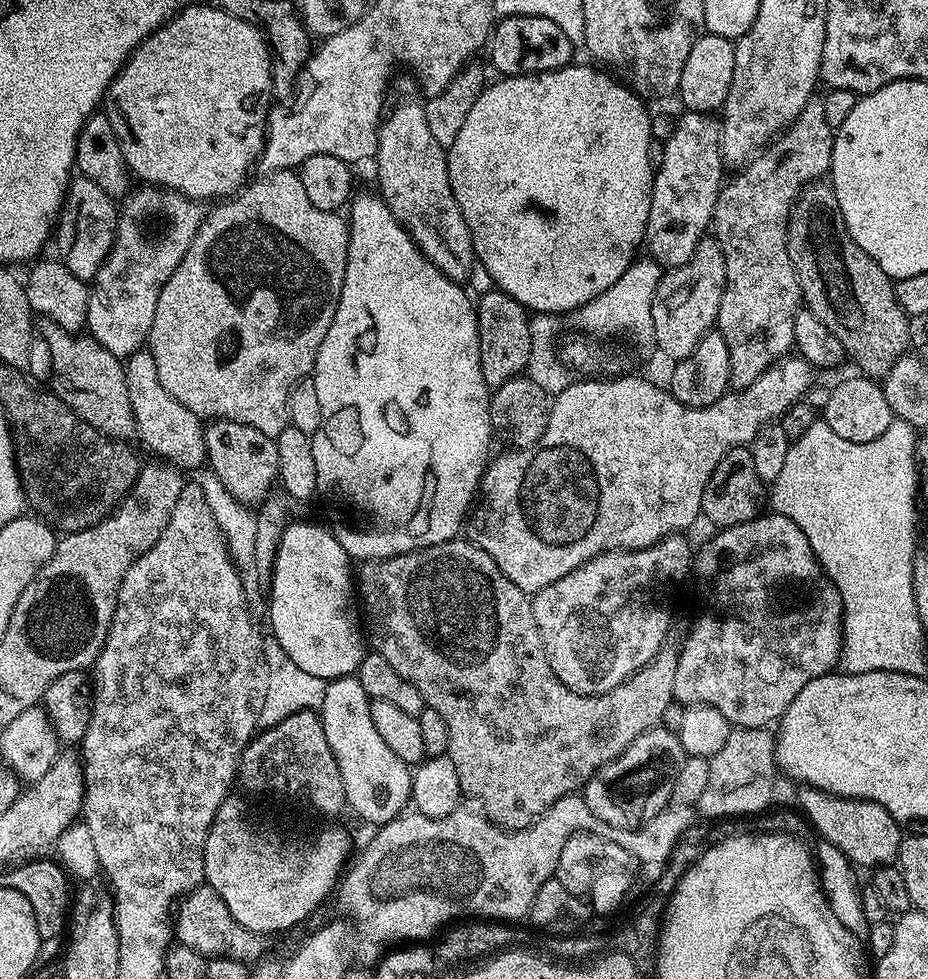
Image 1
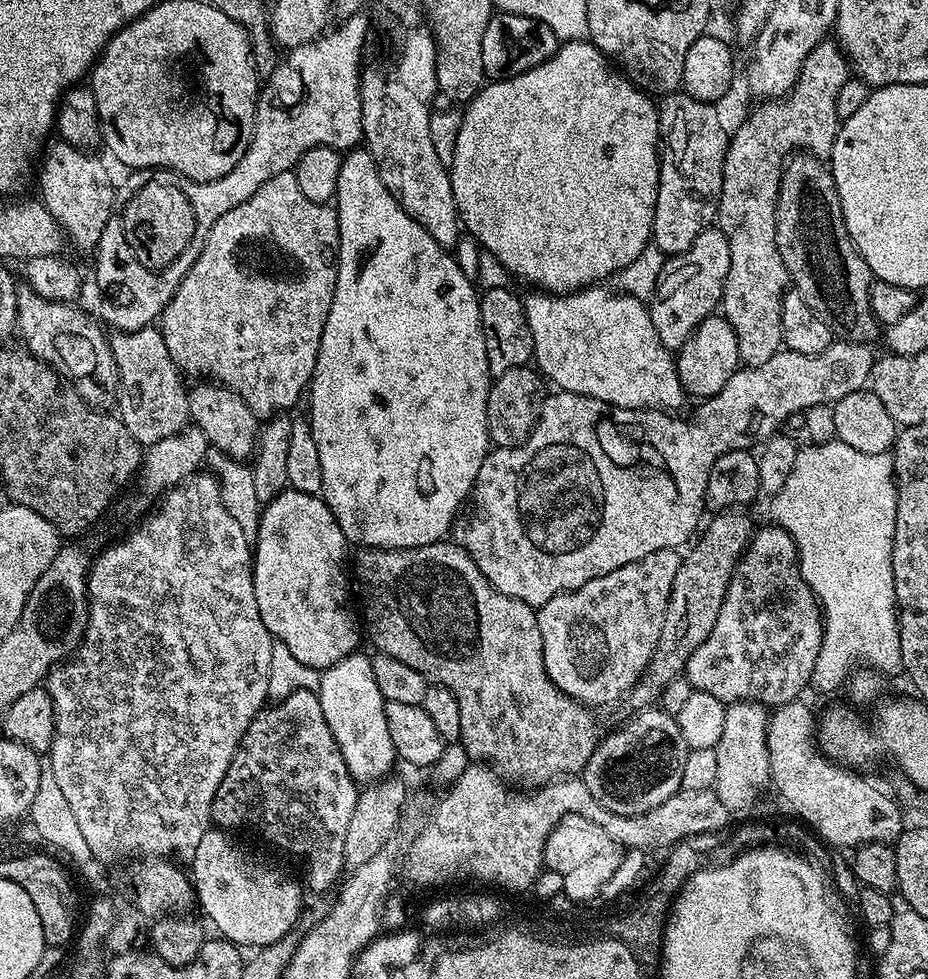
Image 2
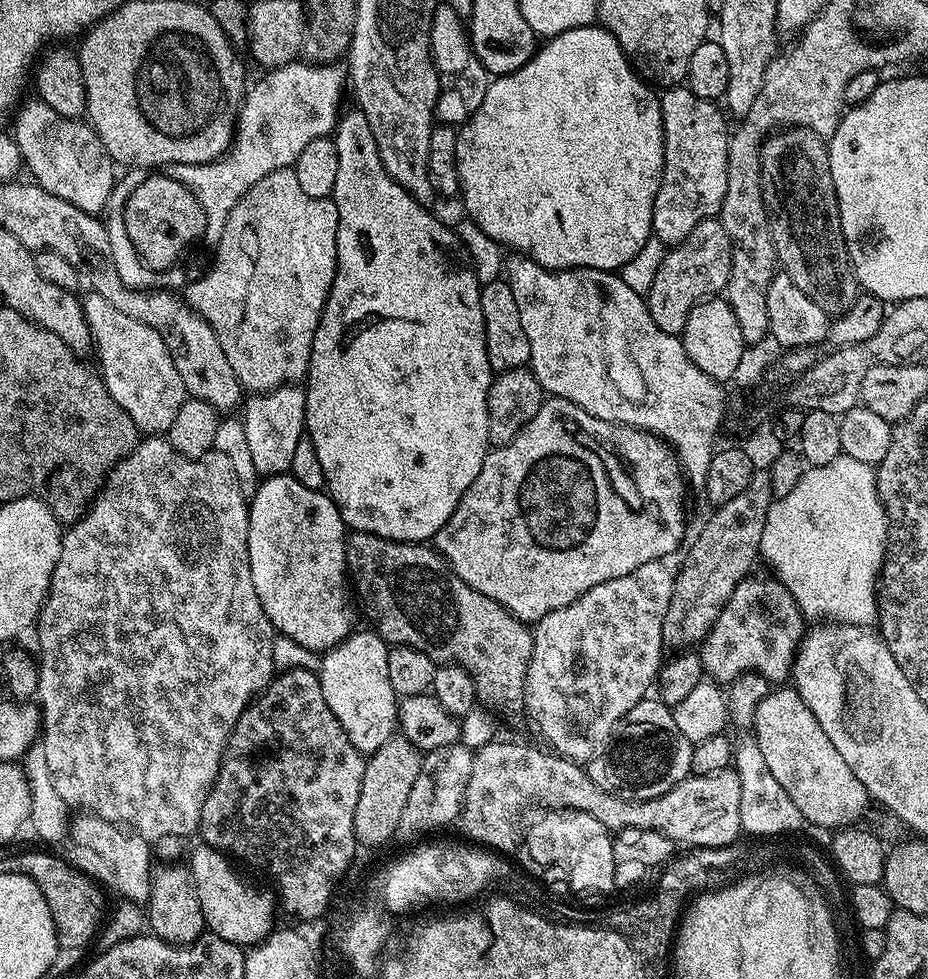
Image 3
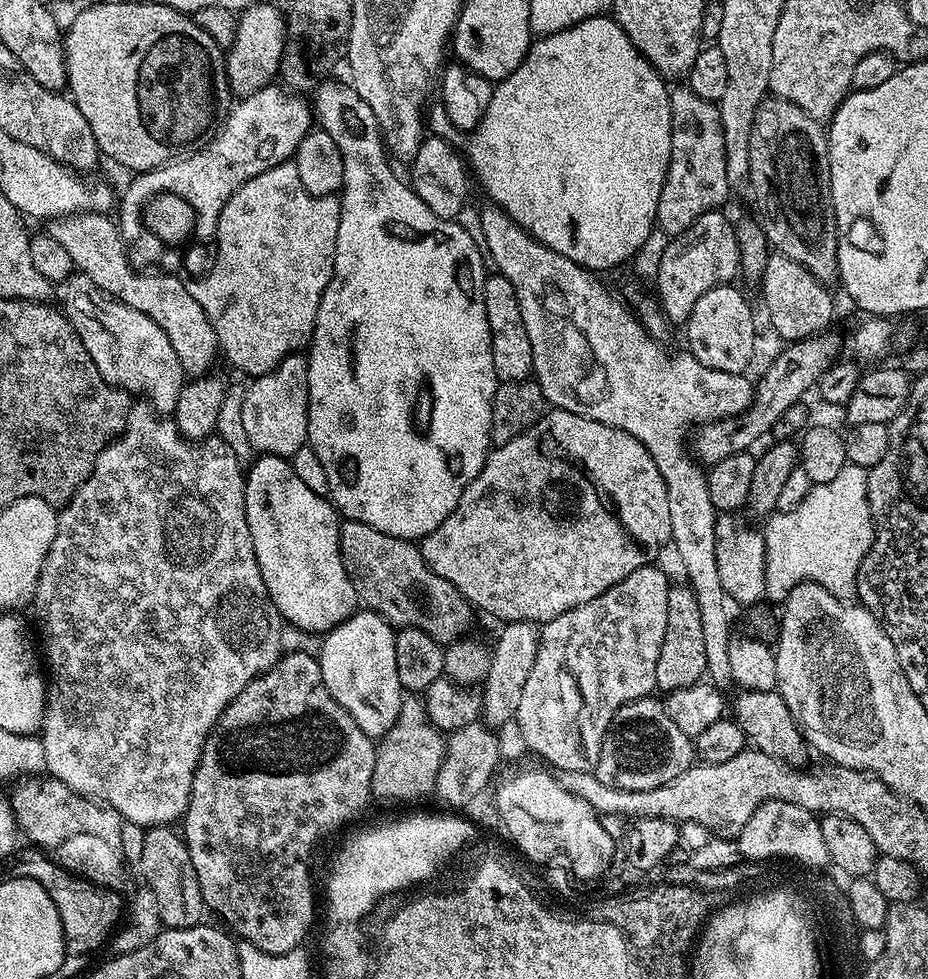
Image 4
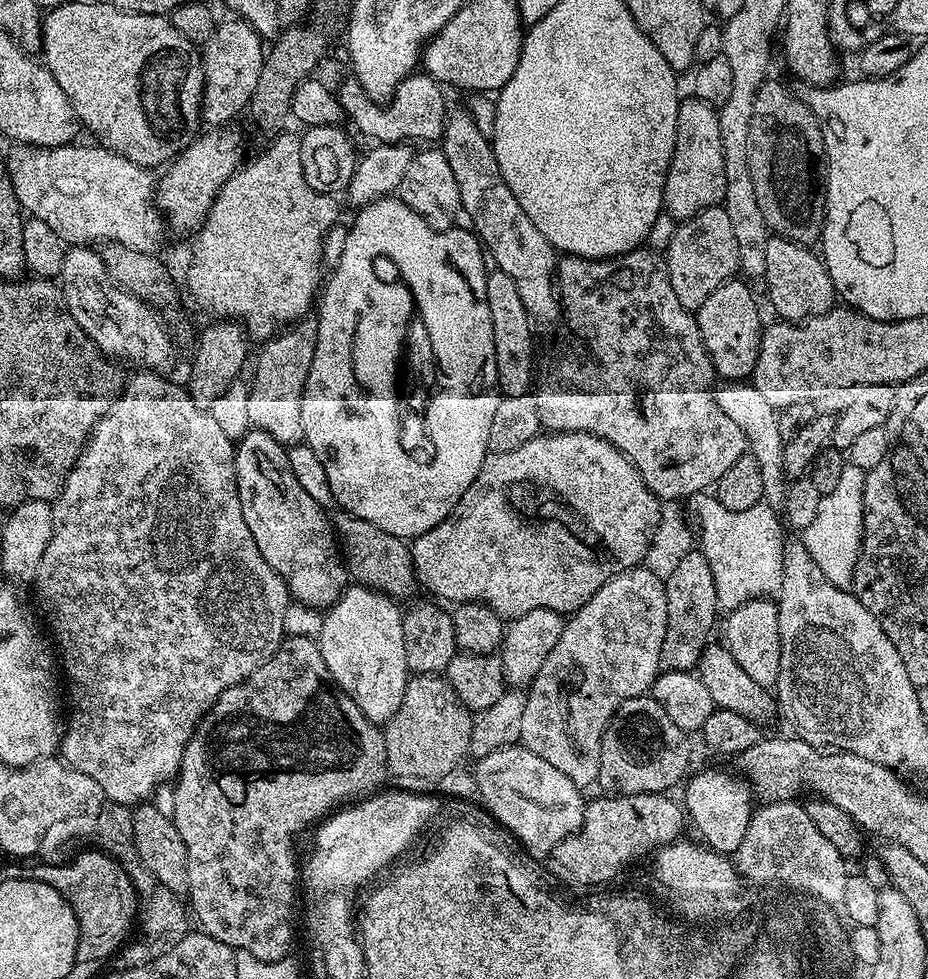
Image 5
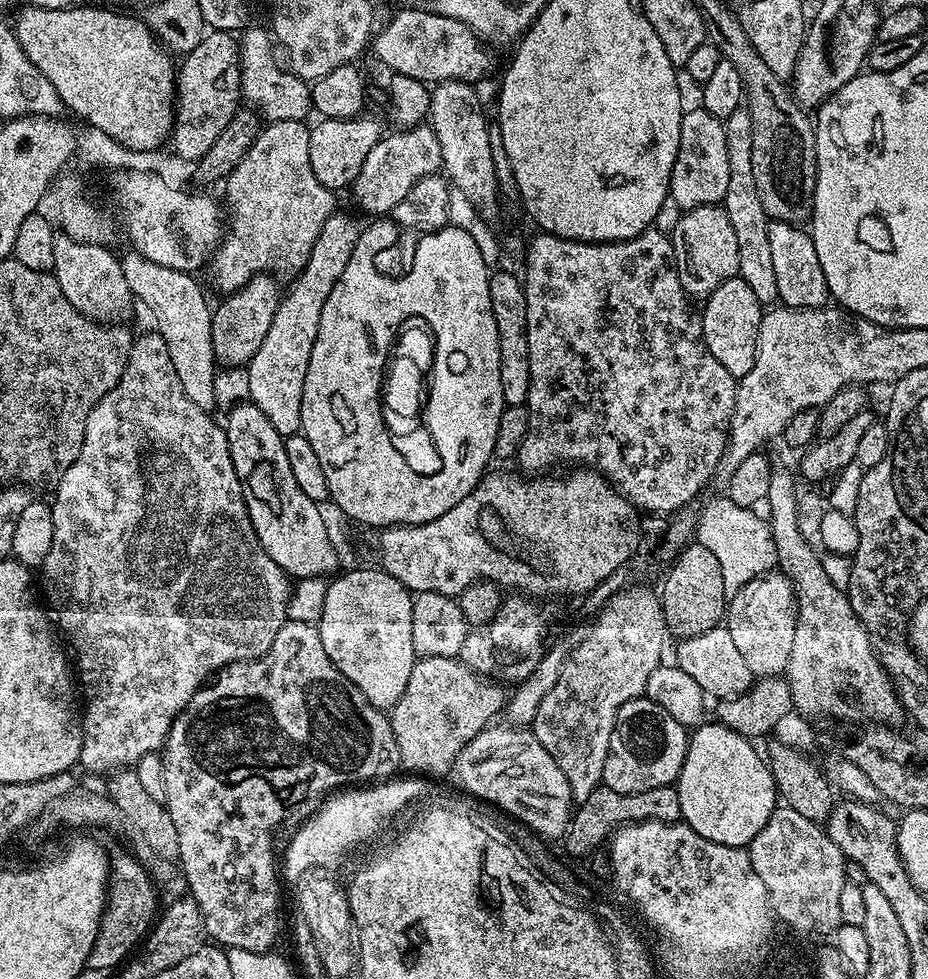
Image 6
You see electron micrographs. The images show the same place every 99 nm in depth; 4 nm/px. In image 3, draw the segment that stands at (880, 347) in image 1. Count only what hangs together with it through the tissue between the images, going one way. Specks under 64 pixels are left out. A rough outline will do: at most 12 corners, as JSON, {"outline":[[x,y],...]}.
{"outline":[[773,131],[760,185],[779,267],[830,318],[858,285],[827,143]]}

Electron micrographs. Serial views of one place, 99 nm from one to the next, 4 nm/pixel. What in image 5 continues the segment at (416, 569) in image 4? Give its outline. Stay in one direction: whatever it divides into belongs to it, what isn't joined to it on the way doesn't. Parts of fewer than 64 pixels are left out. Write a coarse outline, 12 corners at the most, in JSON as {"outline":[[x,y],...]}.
{"outline":[[343,510],[338,547],[355,583],[393,598],[418,588],[405,541]]}

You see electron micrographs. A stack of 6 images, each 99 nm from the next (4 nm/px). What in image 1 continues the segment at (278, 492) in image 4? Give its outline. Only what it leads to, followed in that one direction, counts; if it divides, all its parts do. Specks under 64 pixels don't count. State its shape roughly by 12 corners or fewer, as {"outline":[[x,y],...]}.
{"outline":[[289,522],[271,635],[314,678],[366,655],[354,564],[331,527]]}

